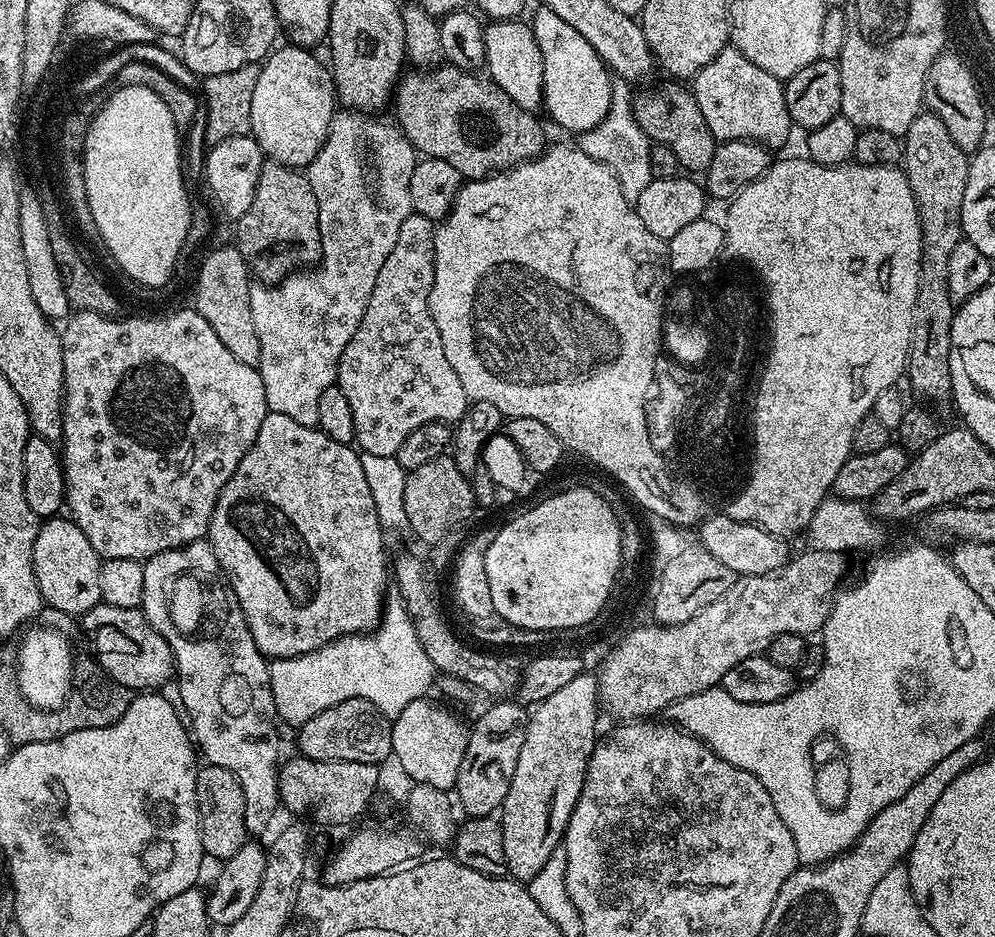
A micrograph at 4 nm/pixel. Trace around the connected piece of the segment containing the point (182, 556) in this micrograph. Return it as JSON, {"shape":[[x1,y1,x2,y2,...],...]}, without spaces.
{"shape":[[207,539,195,540,193,544,184,544,180,548,171,548,165,552,154,554,149,560,143,561,143,566,146,579,144,589,142,589,142,611,145,618,154,626,154,630,158,630,158,634,162,634,162,638,166,638,166,642,176,659,175,679,182,690,180,708,186,714,190,714,190,718,192,719,190,732,194,737,195,747,199,749,203,759,207,763,214,766,222,766,222,770,230,770,230,774,234,774,234,778,238,778,238,782,242,786,242,798,246,798,246,826,248,827,248,831,252,834,264,832,268,828,268,823,272,820,272,811,275,808,279,809,281,807,280,787,278,786,277,775,282,755,280,756,280,736,276,733,278,717,276,715,276,707,274,706,274,694,270,686,269,661,258,650,258,646,254,646,254,638,250,634,250,626,246,626,246,618,242,614,242,606,234,594,232,583,224,575,218,558,214,558,214,550]]}

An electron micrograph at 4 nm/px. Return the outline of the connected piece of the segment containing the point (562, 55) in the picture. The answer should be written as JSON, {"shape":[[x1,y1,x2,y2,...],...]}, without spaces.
{"shape":[[540,6,537,9,530,17,530,23,544,63,543,111,548,111,553,122,561,124,568,132,588,132,612,109,614,97,610,69,573,26,548,8]]}

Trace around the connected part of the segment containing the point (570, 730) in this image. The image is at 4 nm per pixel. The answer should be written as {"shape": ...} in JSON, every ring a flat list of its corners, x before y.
{"shape":[[591,670,575,675,573,681,539,701,529,713,526,739,498,814,511,879,531,883,559,849,570,814,580,800,589,758,596,748,598,714,599,675]]}

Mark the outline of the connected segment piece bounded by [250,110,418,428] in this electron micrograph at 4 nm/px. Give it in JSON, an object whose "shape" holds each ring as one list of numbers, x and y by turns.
{"shape":[[355,110,337,111,332,118,332,125,328,128,328,137,322,146,322,150,318,150,314,162,309,164,306,169,310,190,314,190,314,198,318,198,318,226,320,227,320,241,322,242,320,259,311,270,297,270,285,275,281,279,284,280,281,284,256,282,253,283,250,290,250,318,254,318,254,330,258,330,258,346,260,347,258,367,262,386,266,386,268,410,269,412,286,414,289,418,294,418,294,422,302,422,302,426,317,427,318,397,326,390,326,386,336,383,336,371,342,358,342,350,346,350,350,338,354,338,354,330,358,330,358,322,362,322,362,314,366,314,366,306,370,294,374,290,374,282,378,282,378,270,382,270,382,262,386,262,386,258,390,258,390,250,394,250,394,242,398,242,398,229,401,228,402,222,406,222,406,218,413,213,410,202,410,174,414,174,418,153,399,127,389,124,379,124,376,118,371,118,369,115]]}

